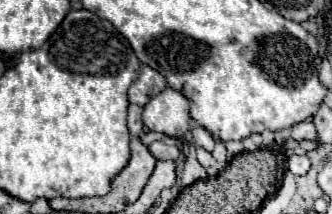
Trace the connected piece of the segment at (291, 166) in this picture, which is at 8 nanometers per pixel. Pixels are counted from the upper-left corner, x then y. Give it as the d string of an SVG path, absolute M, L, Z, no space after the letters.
M292 154L292 156L288 156L286 166L288 166L288 170L290 170L292 174L306 174L306 172L310 170L310 160L308 160L306 156L296 156L296 154Z

